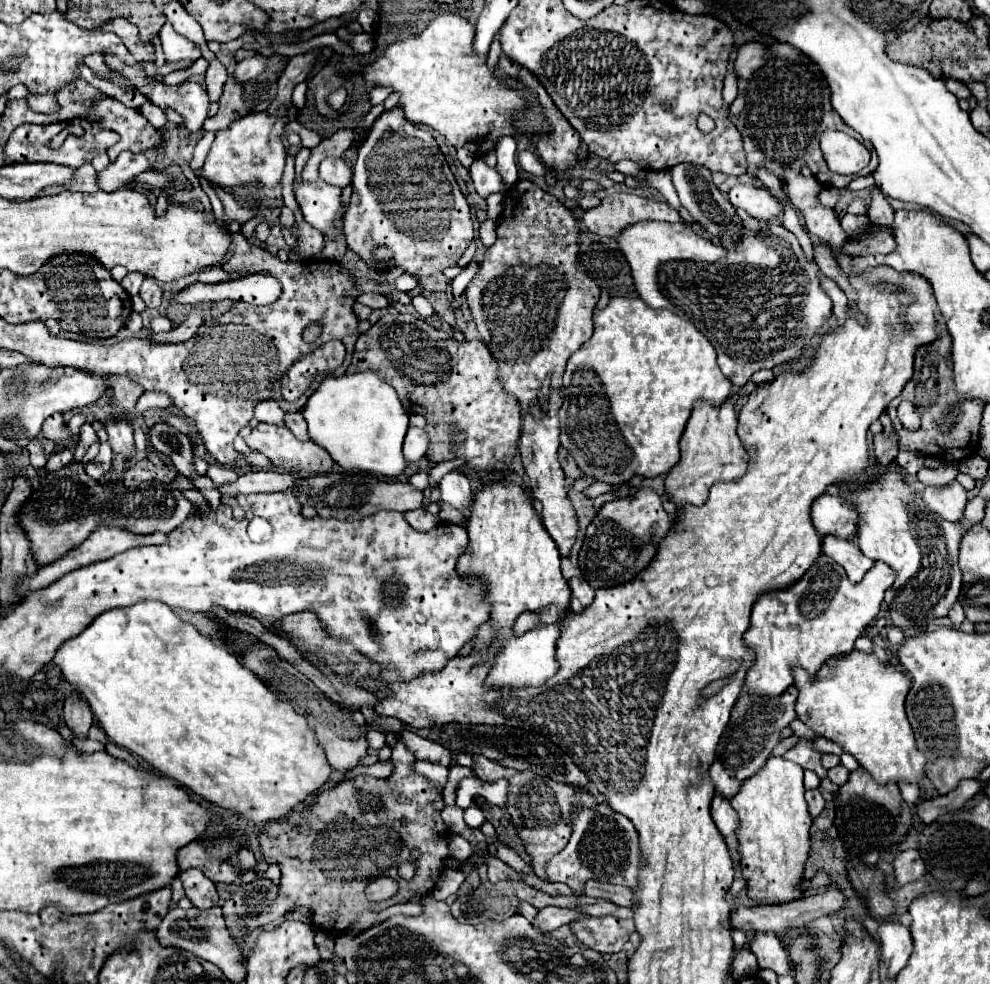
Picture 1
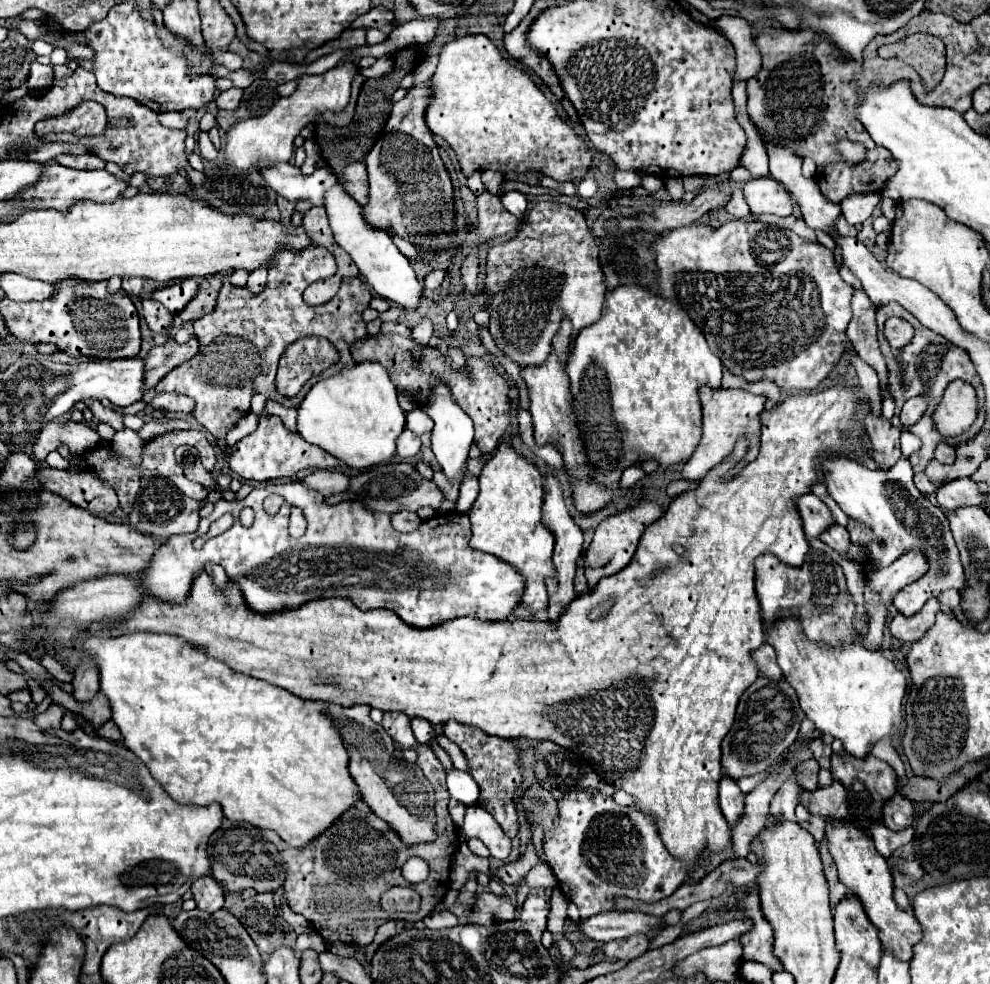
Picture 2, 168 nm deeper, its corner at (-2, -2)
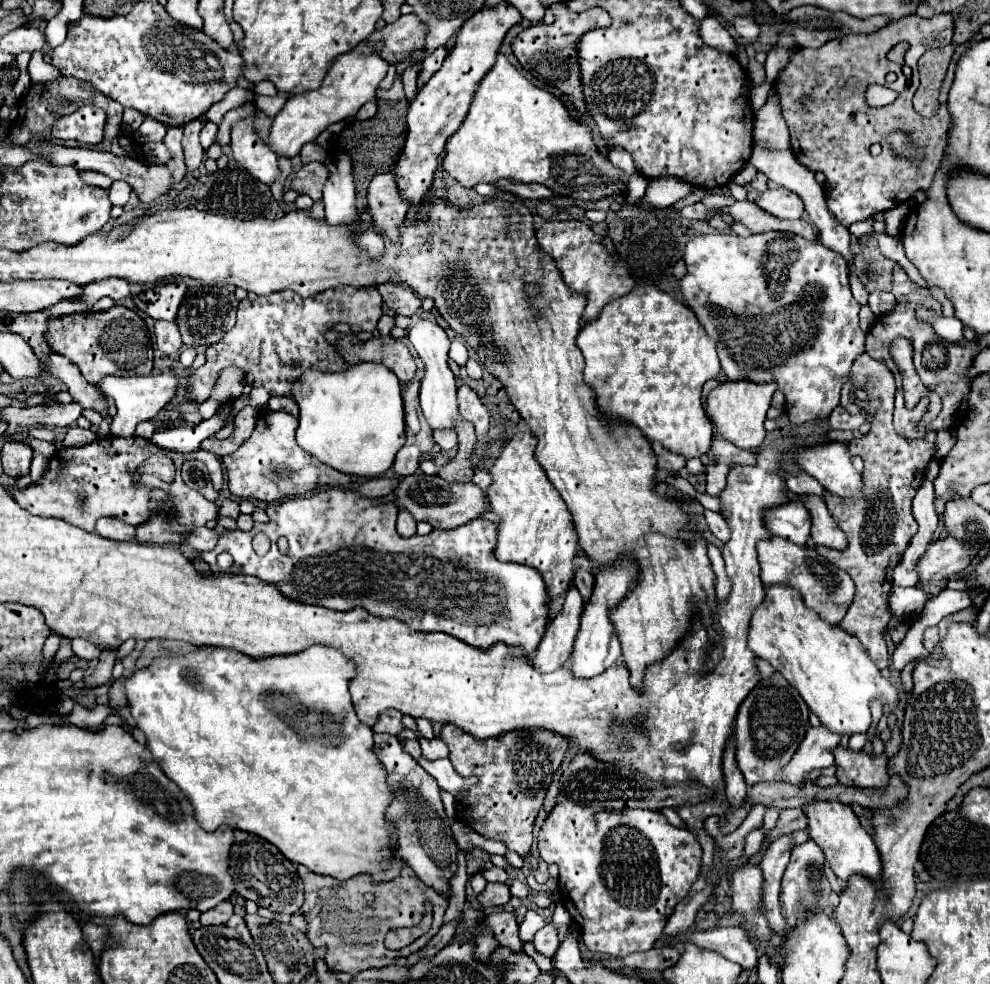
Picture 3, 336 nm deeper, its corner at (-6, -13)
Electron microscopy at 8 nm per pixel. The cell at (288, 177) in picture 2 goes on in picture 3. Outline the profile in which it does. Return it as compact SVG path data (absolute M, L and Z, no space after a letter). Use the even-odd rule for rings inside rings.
M254 114L232 126L232 156L254 178L264 184L272 184L280 174L276 154L254 132Z

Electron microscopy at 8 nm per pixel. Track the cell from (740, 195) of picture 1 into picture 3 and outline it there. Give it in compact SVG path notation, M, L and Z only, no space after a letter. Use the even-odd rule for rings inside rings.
M768 188L758 202L762 210L766 210L768 214L776 216L776 218L788 218L788 220L796 220L804 214L804 202L800 200L798 194L794 194L792 190L772 190Z

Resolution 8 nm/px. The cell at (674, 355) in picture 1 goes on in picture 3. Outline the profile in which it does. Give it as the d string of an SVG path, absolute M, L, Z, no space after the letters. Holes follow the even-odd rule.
M636 286L630 294L604 306L604 312L600 312L594 320L584 322L576 344L586 360L584 380L594 388L604 416L620 418L638 426L650 442L656 440L664 444L664 448L682 454L688 460L700 458L710 450L712 424L704 414L700 392L704 382L720 378L722 370L714 340L708 338L696 314L688 306L656 286Z

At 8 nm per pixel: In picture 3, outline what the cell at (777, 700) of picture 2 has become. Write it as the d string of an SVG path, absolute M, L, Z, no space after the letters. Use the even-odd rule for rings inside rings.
M778 672L756 684L756 688L740 704L734 724L736 760L748 786L756 782L774 780L776 772L782 770L792 760L796 746L800 746L806 734L808 714L810 710L800 698L798 690L792 688L786 682L786 678L782 678Z

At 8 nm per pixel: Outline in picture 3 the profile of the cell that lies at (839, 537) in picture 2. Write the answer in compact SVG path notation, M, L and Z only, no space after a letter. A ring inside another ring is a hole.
M810 494L806 498L804 506L808 508L810 518L812 518L812 540L814 540L814 544L844 550L848 544L846 534L836 526L834 518L830 516L830 512L826 508L826 502L820 496Z

